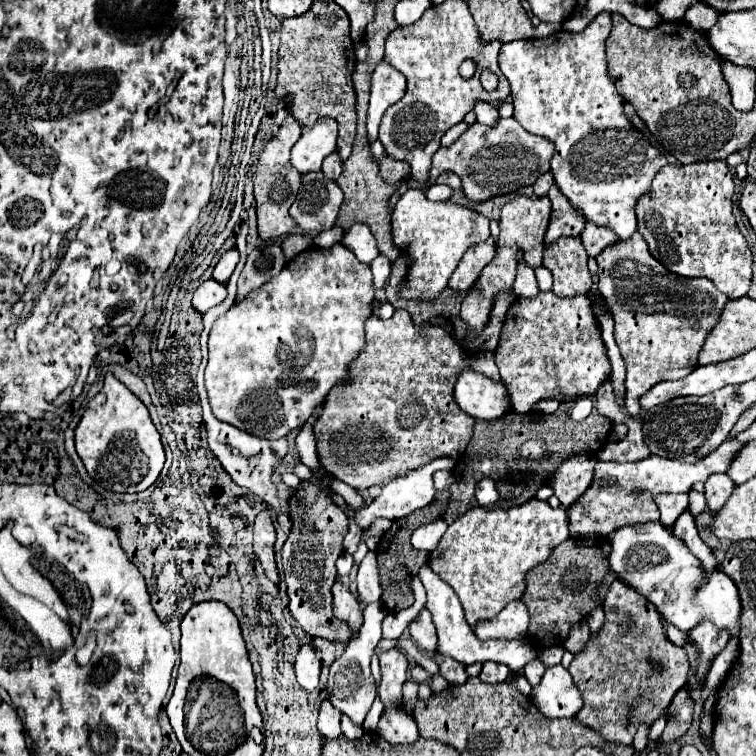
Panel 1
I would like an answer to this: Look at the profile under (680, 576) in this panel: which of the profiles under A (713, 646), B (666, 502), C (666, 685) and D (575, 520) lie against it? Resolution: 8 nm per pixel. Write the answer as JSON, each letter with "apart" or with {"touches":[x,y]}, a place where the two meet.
{"A":{"touches":[715,624]},"B":{"touches":[664,525]},"C":{"touches":[644,597]},"D":{"touches":[632,525]}}

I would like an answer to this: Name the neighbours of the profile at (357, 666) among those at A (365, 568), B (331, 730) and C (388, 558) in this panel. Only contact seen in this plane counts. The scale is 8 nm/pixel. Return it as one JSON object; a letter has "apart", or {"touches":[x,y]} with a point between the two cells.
{"A":{"touches":[371,600]},"B":{"touches":[334,707]},"C":{"touches":[385,606]}}

